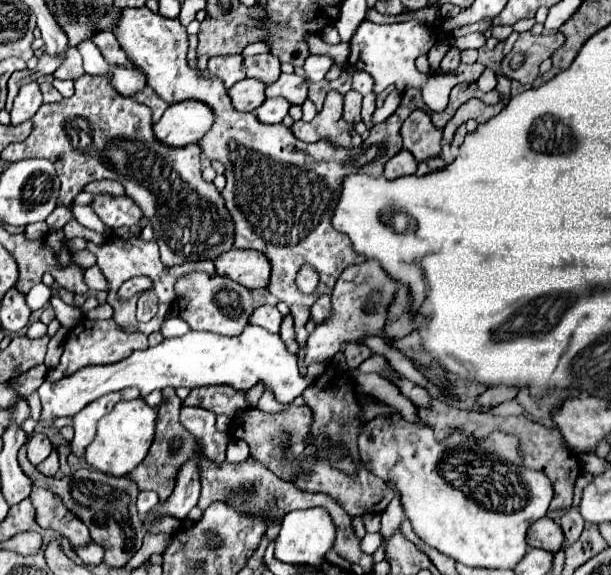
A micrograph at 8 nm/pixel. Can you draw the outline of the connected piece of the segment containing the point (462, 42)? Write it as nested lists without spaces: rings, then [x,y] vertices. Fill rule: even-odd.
[[[474,32],[455,39],[455,45],[462,51],[470,48],[479,49],[485,45],[485,43],[486,38],[484,34],[480,32]]]

